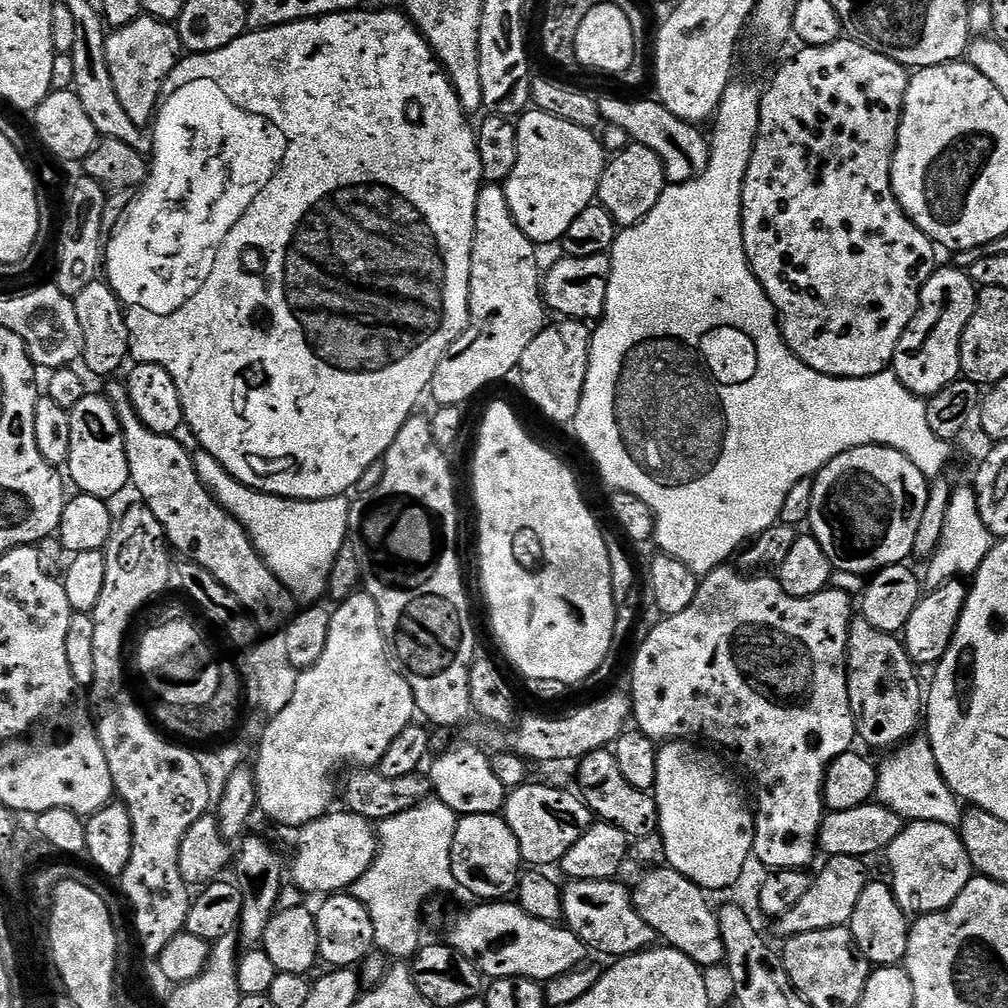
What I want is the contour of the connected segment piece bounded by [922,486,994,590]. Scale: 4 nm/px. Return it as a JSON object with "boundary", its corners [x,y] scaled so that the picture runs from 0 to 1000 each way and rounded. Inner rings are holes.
{"boundary":[[[949,483],[945,487],[942,494],[942,502],[938,506],[938,520],[935,526],[933,543],[925,549],[920,557],[920,560],[922,559],[921,568],[916,568],[916,582],[924,585],[935,581],[940,575],[967,571],[970,562],[974,562],[978,550],[982,550],[985,539],[985,530],[978,522],[978,518],[974,518],[972,513],[967,483]]]}

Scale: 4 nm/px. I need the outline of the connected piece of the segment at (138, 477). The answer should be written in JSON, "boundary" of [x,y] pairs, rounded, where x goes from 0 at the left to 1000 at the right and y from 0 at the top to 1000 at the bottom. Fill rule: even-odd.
{"boundary":[[[122,380],[111,381],[105,392],[115,404],[123,428],[123,441],[127,455],[127,474],[135,483],[138,495],[157,514],[166,539],[172,549],[180,548],[184,557],[200,562],[232,589],[242,606],[250,612],[255,624],[270,627],[281,624],[291,610],[292,593],[280,581],[277,573],[254,549],[246,528],[218,499],[206,489],[206,484],[192,466],[190,448],[178,440],[175,433],[153,431],[139,416],[127,398]]]}

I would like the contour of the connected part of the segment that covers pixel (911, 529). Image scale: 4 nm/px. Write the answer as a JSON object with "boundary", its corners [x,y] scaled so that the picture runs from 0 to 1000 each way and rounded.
{"boundary":[[[860,440],[859,442],[844,444],[828,452],[817,465],[810,469],[806,476],[804,510],[802,511],[800,520],[801,523],[806,523],[803,524],[804,531],[810,535],[812,542],[815,542],[815,547],[819,550],[819,554],[823,554],[826,564],[839,565],[843,569],[851,569],[852,571],[860,572],[862,569],[872,567],[875,563],[882,563],[888,560],[898,559],[898,557],[905,552],[907,530],[911,530],[911,518],[915,518],[915,506],[919,506],[922,483],[922,473],[917,472],[915,466],[911,466],[911,462],[907,462],[907,458],[903,458],[903,454],[899,454],[899,450],[895,450],[891,446],[877,444],[874,440]]]}

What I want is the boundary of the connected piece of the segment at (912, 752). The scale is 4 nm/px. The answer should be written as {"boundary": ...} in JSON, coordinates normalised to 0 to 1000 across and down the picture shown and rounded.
{"boundary":[[[906,729],[888,743],[887,749],[889,751],[882,758],[872,759],[868,793],[887,804],[887,808],[891,808],[898,815],[914,813],[948,821],[954,809],[954,798],[935,772],[920,729]]]}

